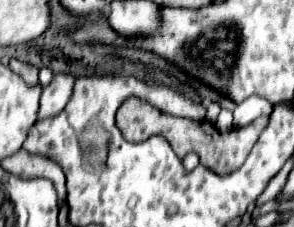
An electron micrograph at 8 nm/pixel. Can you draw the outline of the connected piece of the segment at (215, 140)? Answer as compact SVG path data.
M126 100L120 106L120 112L116 114L116 126L120 128L122 136L128 142L144 142L150 136L164 136L168 140L168 144L172 146L172 150L178 154L178 158L184 158L192 150L200 156L200 164L210 168L216 174L230 174L230 172L238 170L244 164L244 160L248 158L254 142L258 140L260 132L266 128L266 124L268 124L268 116L262 116L260 120L254 120L252 124L248 124L244 128L234 128L228 134L220 134L208 122L192 122L186 118L174 118L168 114L160 114L160 112L156 112L156 108L152 108L150 104L142 102L142 100Z

